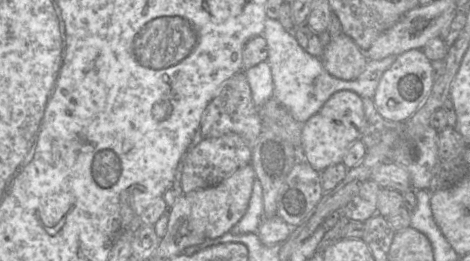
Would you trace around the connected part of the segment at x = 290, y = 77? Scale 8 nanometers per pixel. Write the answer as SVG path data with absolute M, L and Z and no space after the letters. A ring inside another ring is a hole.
M266 16L262 36L267 42L268 63L274 85L275 98L291 116L304 124L317 113L332 94L340 90L355 92L361 98L373 99L383 73L394 63L397 55L380 60L368 60L364 71L354 80L341 80L331 76L323 67L320 58L307 53L297 42L293 33L287 32L278 19Z

